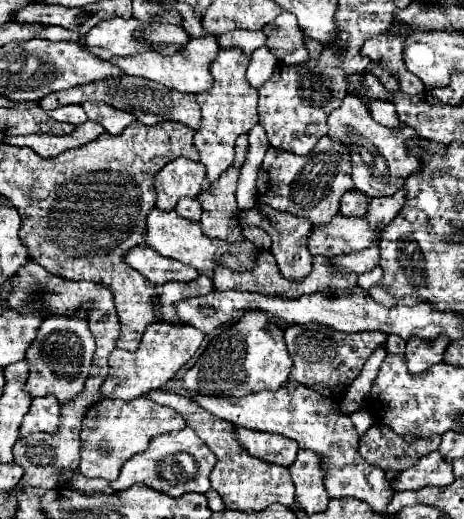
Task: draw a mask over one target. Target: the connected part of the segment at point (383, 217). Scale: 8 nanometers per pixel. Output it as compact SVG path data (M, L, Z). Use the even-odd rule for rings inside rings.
M400 189L398 193L394 193L392 197L376 197L370 201L370 209L366 213L366 221L370 221L370 227L374 225L382 225L386 227L396 213L400 211L402 203L404 203L404 189Z

